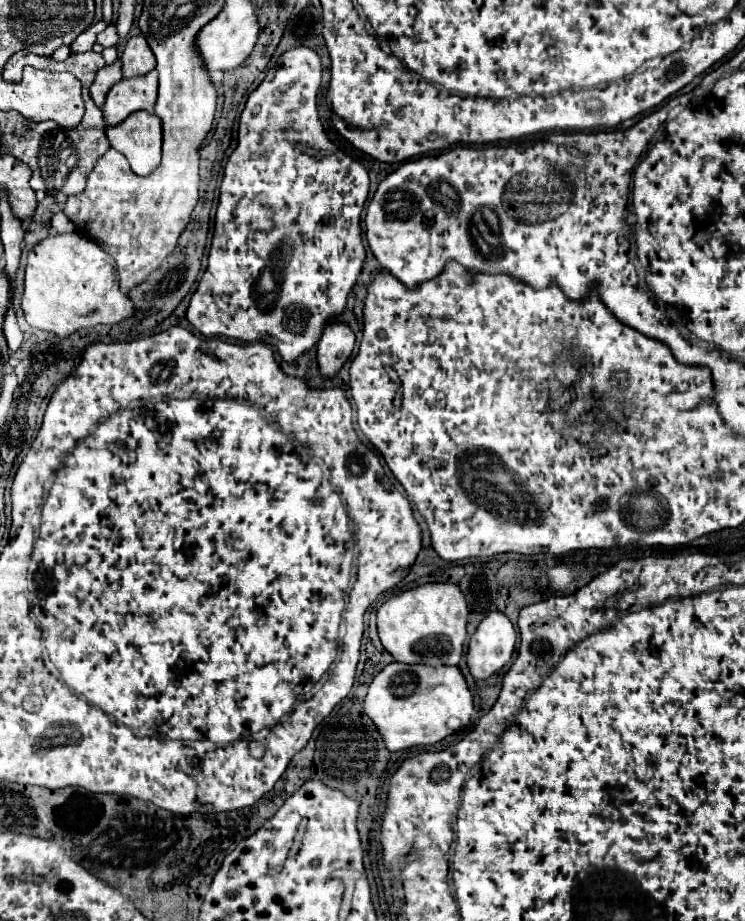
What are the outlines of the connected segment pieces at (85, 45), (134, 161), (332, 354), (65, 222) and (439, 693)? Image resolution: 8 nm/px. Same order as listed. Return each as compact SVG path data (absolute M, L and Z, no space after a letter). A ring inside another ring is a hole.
M100 21L100 23L96 23L96 25L92 25L92 27L88 27L82 35L78 35L76 37L76 41L70 45L72 47L72 51L88 51L88 49L92 49L92 45L96 43L96 35L100 33L100 31L104 31L106 29L106 25Z
M132 113L120 125L108 125L110 145L120 151L136 175L152 173L162 159L162 123L150 113Z
M328 323L318 341L318 363L320 373L332 377L340 371L344 361L352 355L356 335L344 323Z
M56 213L56 215L52 217L52 229L54 229L56 233L72 233L72 231L76 231L74 223L72 223L64 213Z
M386 665L370 683L364 711L380 731L388 751L402 751L416 745L434 745L456 733L476 713L472 693L458 667L426 665Z

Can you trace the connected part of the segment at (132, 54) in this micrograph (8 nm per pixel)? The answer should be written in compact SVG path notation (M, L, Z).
M134 35L126 41L120 61L122 61L124 77L140 77L156 67L152 49L148 49L148 43L144 41L142 35Z

